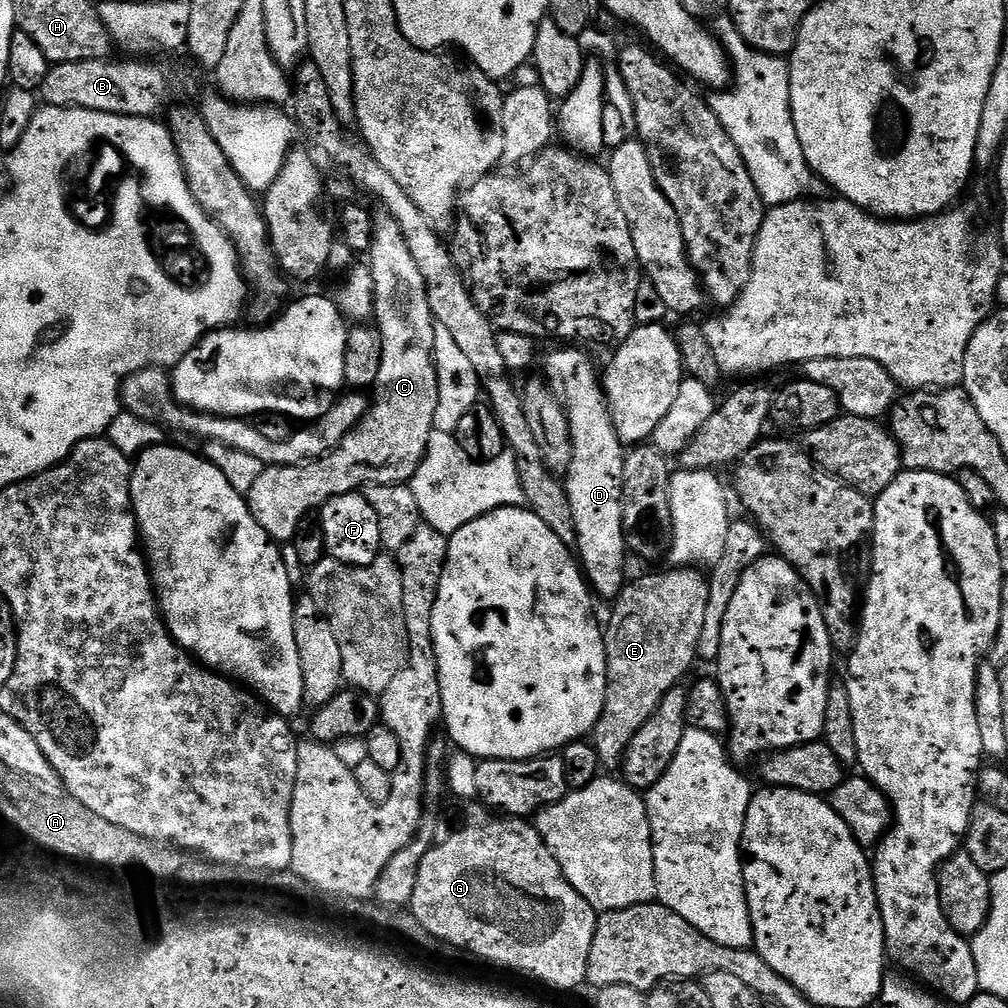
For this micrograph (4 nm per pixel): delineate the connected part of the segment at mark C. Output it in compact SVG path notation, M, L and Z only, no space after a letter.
M383 210L375 213L372 245L368 248L366 259L366 266L374 278L374 324L382 334L382 367L374 389L376 400L374 396L374 403L369 407L368 413L361 418L354 430L344 435L342 442L329 456L309 460L298 466L274 464L265 467L258 482L250 486L246 493L248 509L252 511L262 530L266 530L268 537L277 542L295 541L296 531L307 518L308 512L315 513L323 508L330 498L347 492L360 492L371 484L408 484L423 461L427 442L436 427L434 414L438 414L440 391L434 355L434 334L438 325L432 317L430 302L426 298L426 282L410 255L406 238L402 238L402 226L398 226L398 222L394 222L394 218Z

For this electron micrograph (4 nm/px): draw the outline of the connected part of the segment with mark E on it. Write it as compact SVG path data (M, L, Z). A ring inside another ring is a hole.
M672 566L669 567L669 572L652 572L649 576L640 576L636 581L625 583L624 588L616 597L611 605L612 617L609 618L608 624L603 629L604 634L604 649L606 650L606 658L608 659L608 697L604 703L602 714L598 718L595 728L590 733L591 743L596 745L598 750L598 758L601 765L605 769L621 767L626 750L630 746L630 742L634 742L634 734L638 734L638 730L642 730L642 726L646 726L646 722L650 722L652 715L658 710L658 706L662 702L662 698L666 698L669 690L677 687L681 683L680 680L692 668L692 663L697 663L698 657L698 642L702 638L702 626L706 622L706 606L710 602L710 586L708 585L708 576L705 575L699 567L696 566Z

